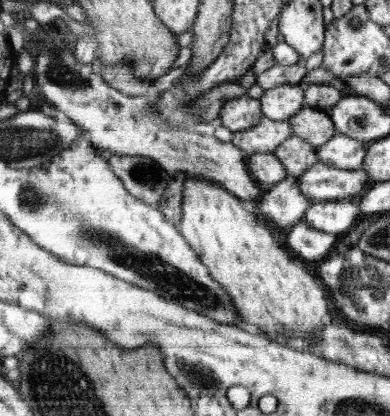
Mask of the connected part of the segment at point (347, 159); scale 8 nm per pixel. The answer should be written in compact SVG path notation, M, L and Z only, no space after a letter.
M337 134L318 148L320 161L335 169L361 170L367 144L353 137Z

